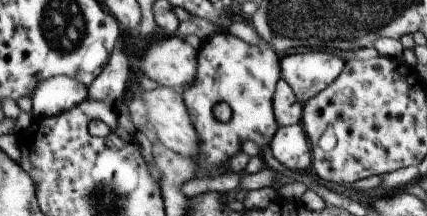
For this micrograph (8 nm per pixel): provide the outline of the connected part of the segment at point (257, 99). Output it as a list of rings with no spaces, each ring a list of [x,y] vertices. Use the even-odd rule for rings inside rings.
[[[227,32],[215,33],[201,43],[196,53],[196,79],[184,85],[181,96],[186,111],[190,113],[192,127],[198,135],[198,153],[191,157],[196,163],[195,179],[218,177],[222,173],[229,173],[226,161],[239,152],[244,141],[252,141],[260,146],[270,144],[278,127],[272,112],[272,97],[276,83],[281,78],[279,58],[280,56],[266,43],[248,44]],[[217,103],[226,103],[230,107],[232,116],[227,123],[214,118],[212,107]]]

